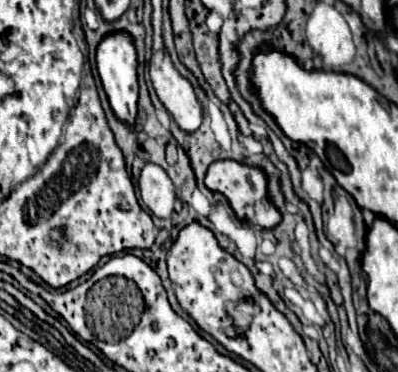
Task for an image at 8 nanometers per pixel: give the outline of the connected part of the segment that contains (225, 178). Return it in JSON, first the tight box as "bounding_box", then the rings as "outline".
{"bounding_box":[205,160,281,228],"outline":[[[215,160],[209,166],[207,176],[205,176],[207,188],[215,190],[215,192],[221,192],[229,200],[231,208],[235,210],[235,214],[239,218],[249,220],[251,224],[259,224],[261,228],[275,228],[281,222],[281,212],[275,208],[275,204],[269,198],[267,182],[269,182],[267,172],[263,172],[257,166],[241,164],[237,160]]]}

